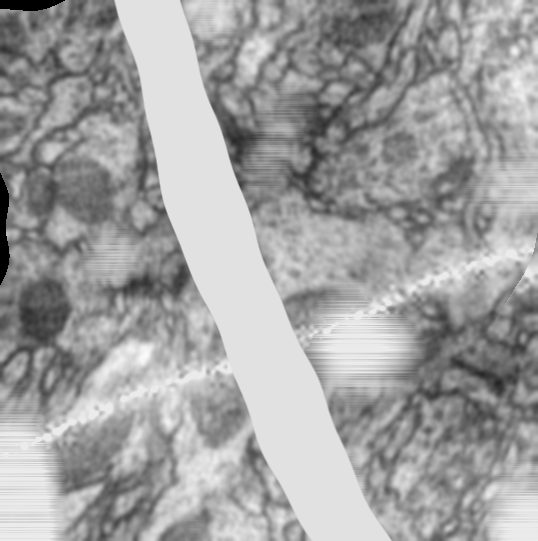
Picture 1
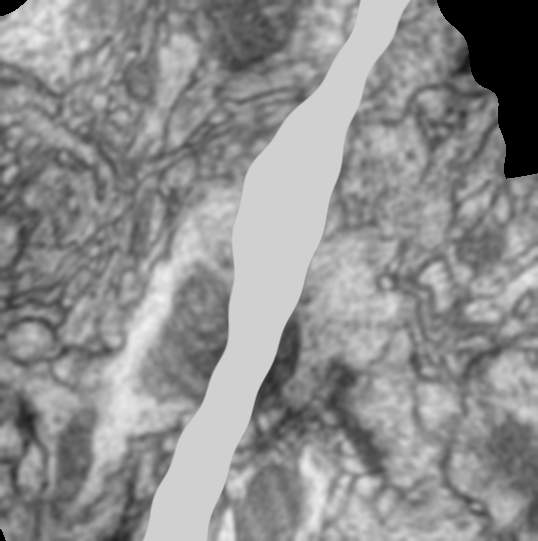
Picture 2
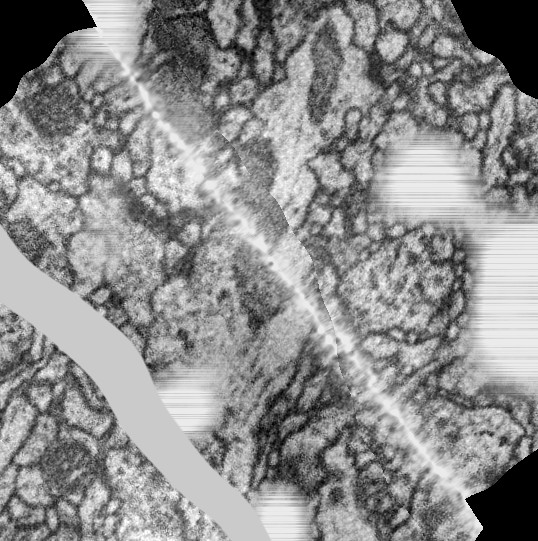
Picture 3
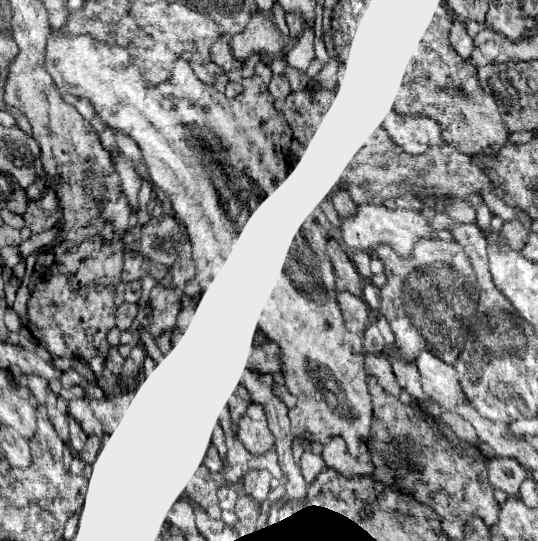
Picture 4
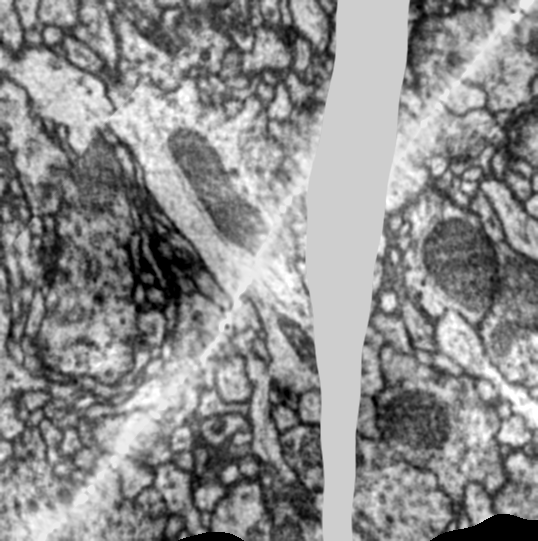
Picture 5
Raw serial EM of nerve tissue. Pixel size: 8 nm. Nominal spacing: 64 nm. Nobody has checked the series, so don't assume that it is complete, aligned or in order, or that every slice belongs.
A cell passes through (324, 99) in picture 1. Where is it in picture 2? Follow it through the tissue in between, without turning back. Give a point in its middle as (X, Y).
(502, 205)

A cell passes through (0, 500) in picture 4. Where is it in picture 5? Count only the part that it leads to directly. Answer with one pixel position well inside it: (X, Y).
(18, 504)

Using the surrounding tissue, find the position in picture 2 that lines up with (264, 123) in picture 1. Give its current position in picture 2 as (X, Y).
(469, 294)

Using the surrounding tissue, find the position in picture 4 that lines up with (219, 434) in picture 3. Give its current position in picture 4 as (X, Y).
(155, 90)

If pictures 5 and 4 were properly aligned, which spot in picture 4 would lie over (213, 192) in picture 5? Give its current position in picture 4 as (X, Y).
(222, 170)

